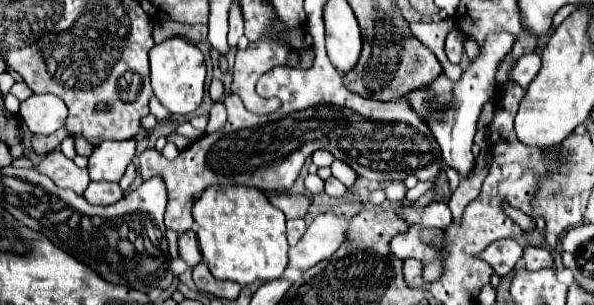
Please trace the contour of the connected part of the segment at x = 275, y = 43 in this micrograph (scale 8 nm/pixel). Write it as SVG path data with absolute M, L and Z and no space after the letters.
M263 37L261 41L249 43L245 51L235 55L235 71L231 93L239 95L243 105L257 115L275 113L279 109L279 99L263 99L255 93L257 79L277 65L287 65L291 47L279 37Z

